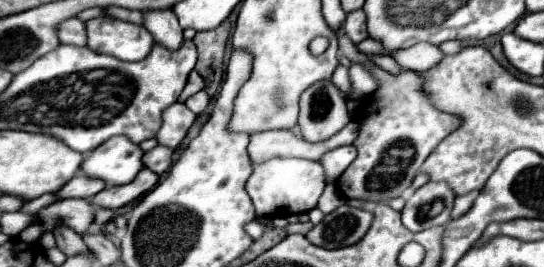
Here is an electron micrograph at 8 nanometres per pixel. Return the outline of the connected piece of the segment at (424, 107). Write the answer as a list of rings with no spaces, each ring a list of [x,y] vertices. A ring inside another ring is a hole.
[[[342,28],[336,34],[344,56],[348,56],[352,62],[368,64],[374,76],[380,80],[380,88],[376,90],[374,100],[364,102],[364,106],[360,108],[358,120],[364,120],[364,128],[360,128],[360,136],[354,144],[358,148],[358,158],[338,178],[338,190],[348,200],[356,198],[364,202],[388,202],[410,188],[416,172],[420,170],[428,154],[450,132],[454,132],[462,124],[462,120],[460,116],[434,108],[424,90],[424,78],[418,72],[404,70],[402,74],[392,76],[382,68],[370,64],[368,56],[356,50],[356,44],[346,36]]]

